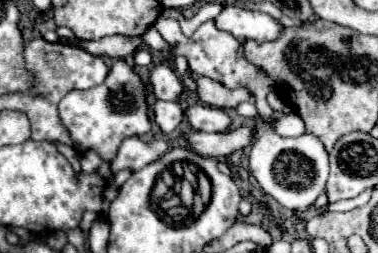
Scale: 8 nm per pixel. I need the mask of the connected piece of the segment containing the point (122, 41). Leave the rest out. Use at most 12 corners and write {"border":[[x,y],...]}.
{"border":[[111,35],[81,41],[87,53],[113,59],[133,55],[141,37]]}

